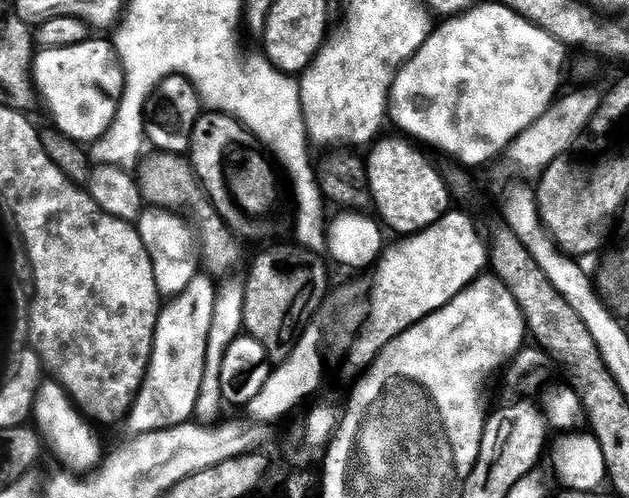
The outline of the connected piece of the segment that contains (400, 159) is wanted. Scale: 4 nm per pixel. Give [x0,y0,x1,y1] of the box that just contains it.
[366,138,450,237]

